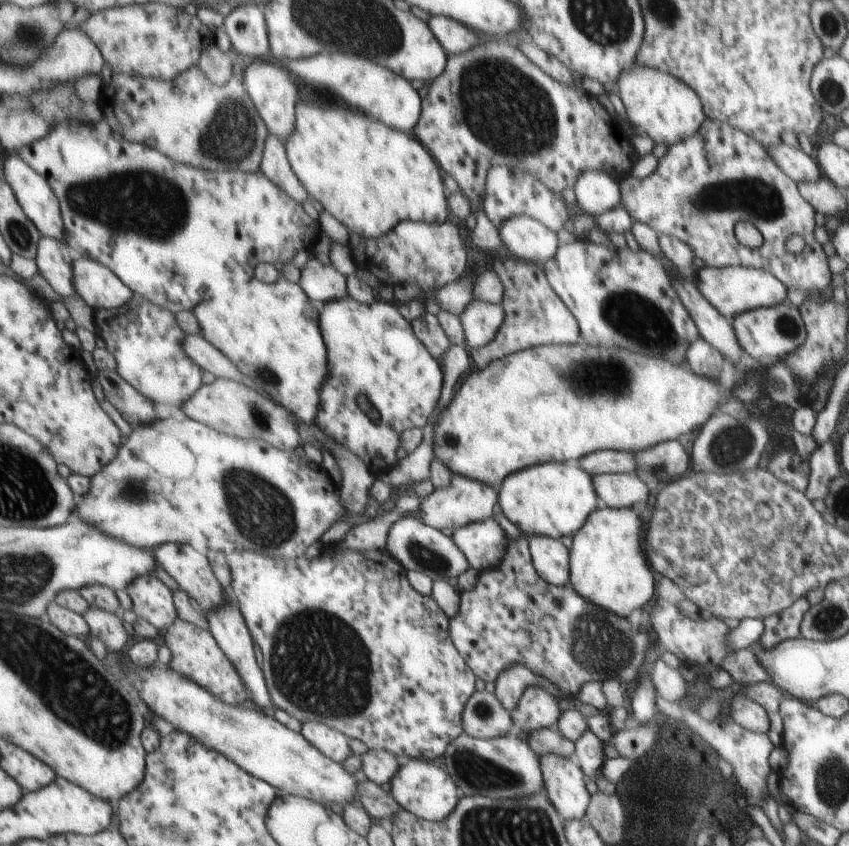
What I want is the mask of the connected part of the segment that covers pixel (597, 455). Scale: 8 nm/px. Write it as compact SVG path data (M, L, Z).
M600 450L582 456L579 459L581 468L592 476L605 473L635 472L635 453L629 451Z

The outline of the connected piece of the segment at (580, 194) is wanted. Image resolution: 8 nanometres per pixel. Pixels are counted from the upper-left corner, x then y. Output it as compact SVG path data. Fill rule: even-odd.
M585 171L580 174L573 189L577 206L589 216L603 215L604 212L619 206L617 182L611 180L611 174Z

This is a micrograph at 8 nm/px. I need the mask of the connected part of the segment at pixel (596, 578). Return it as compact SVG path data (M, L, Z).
M631 507L595 508L587 516L584 526L572 536L571 549L568 550L568 582L590 603L603 607L613 614L626 617L635 608L641 608L653 594L653 574L649 570L646 552L643 552L641 520Z

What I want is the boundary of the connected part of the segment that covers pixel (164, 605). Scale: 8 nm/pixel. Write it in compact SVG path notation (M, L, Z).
M141 575L128 584L126 591L133 601L137 618L148 620L164 632L178 619L171 588L153 575Z

